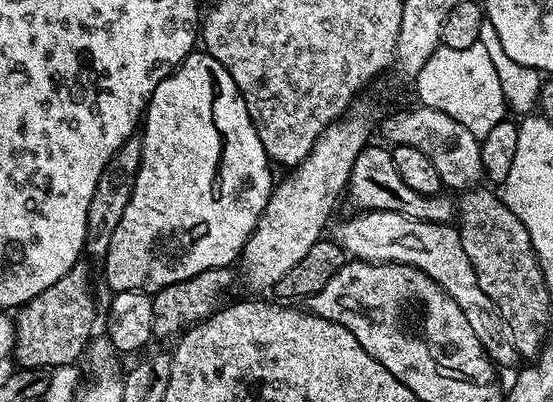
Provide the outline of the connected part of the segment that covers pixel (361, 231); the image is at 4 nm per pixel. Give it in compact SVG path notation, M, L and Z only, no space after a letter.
M367 210L355 215L355 218L350 218L347 222L333 223L333 241L337 242L351 259L366 262L399 262L423 270L440 284L440 288L448 292L448 296L452 296L452 300L456 300L456 304L460 304L468 324L472 324L472 332L476 332L476 340L480 340L487 358L495 367L519 365L520 355L510 335L508 324L500 316L496 304L488 300L484 288L480 288L480 280L476 280L472 260L468 260L468 252L464 252L464 244L453 225L416 220L400 212L383 210Z

